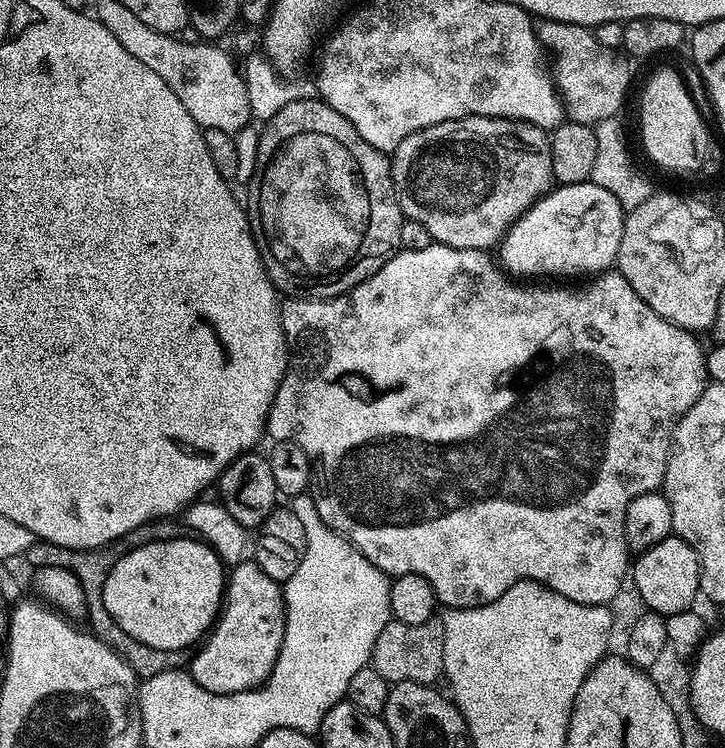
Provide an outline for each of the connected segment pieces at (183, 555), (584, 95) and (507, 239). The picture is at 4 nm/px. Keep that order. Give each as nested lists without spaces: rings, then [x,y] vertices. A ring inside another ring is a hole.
[[[189,538],[186,540],[167,540],[166,542],[150,542],[146,546],[138,546],[119,560],[110,570],[110,574],[104,583],[104,607],[103,611],[108,612],[108,616],[129,636],[132,640],[137,640],[140,644],[145,644],[148,648],[153,648],[156,652],[176,652],[179,648],[188,648],[196,639],[199,641],[213,627],[218,613],[222,608],[222,601],[226,596],[226,568],[220,563],[220,559],[214,554],[214,550],[208,547],[199,538]]]
[[[541,19],[535,30],[541,49],[552,55],[550,76],[567,119],[595,126],[603,120],[619,117],[632,80],[629,61],[617,50],[606,50],[606,46],[594,38],[592,28],[583,24]]]
[[[589,182],[553,187],[508,229],[498,248],[499,259],[516,278],[599,274],[616,263],[625,215],[618,198],[597,184]]]

